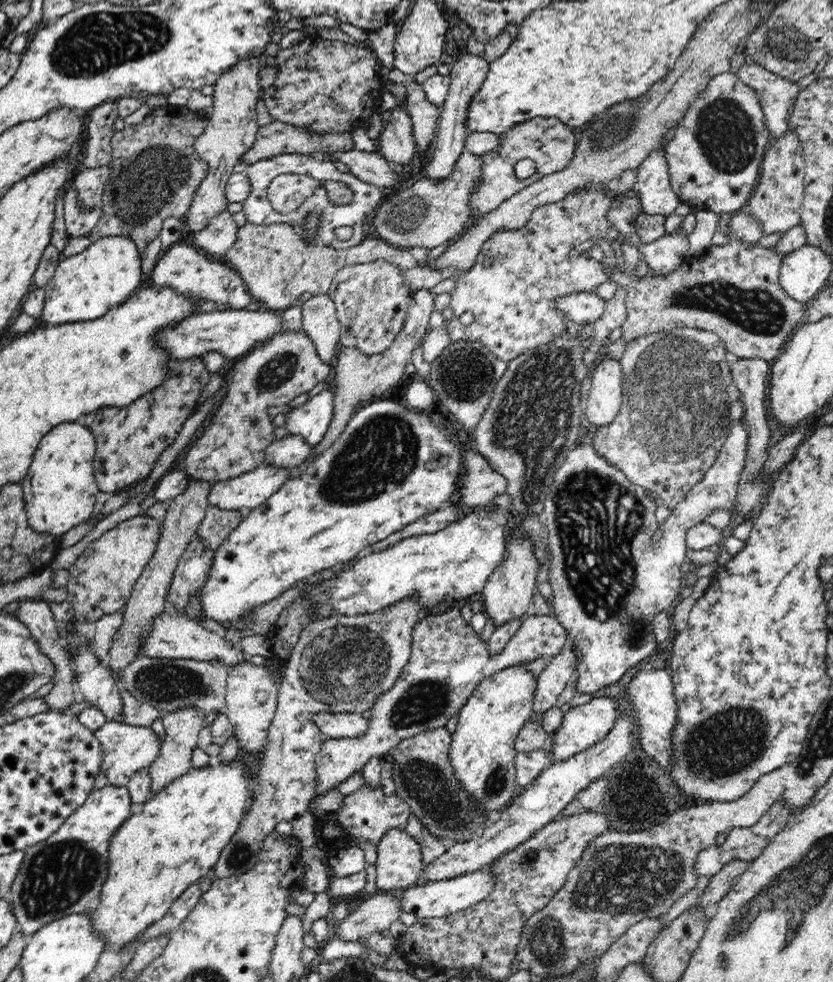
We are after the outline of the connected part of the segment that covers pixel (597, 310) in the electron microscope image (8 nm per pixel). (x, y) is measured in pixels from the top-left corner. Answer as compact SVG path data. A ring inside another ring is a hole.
M576 291L558 297L555 306L572 322L594 324L604 310L605 301L596 293Z

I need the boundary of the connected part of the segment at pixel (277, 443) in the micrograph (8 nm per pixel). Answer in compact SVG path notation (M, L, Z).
M290 434L274 440L265 448L265 460L263 464L268 466L281 466L282 468L294 468L300 465L311 454L311 446L298 434Z

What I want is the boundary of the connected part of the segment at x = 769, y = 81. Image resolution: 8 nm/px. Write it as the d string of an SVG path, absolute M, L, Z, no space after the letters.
M738 45L735 53L731 58L730 72L735 74L740 82L744 83L754 90L761 102L762 112L764 113L764 120L770 137L778 139L782 137L789 129L789 116L793 106L795 105L800 88L796 83L780 77L766 68L749 61L747 51L744 45Z

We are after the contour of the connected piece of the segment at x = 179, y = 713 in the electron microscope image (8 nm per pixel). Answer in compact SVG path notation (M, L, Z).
M198 707L178 709L162 715L161 721L165 728L163 742L157 760L148 768L152 794L156 794L160 789L168 786L175 778L192 770L192 756L197 747L198 734L205 725L204 718L206 718L206 713Z

